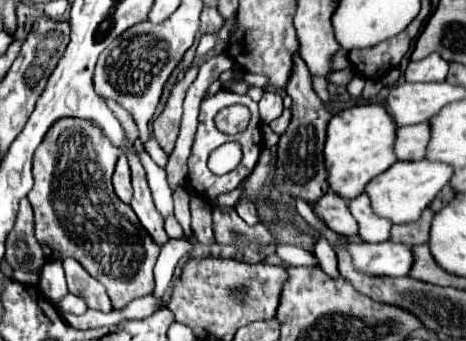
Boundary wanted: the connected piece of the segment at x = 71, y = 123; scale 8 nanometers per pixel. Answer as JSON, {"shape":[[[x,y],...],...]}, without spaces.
{"shape":[[[60,119],[46,133],[42,145],[34,153],[34,187],[28,193],[28,201],[34,209],[34,231],[46,259],[74,257],[84,269],[96,277],[108,291],[114,309],[124,309],[130,301],[154,291],[154,265],[160,247],[140,229],[140,221],[130,205],[122,203],[112,187],[112,173],[116,159],[122,151],[116,149],[110,139],[94,127],[88,119]]]}

